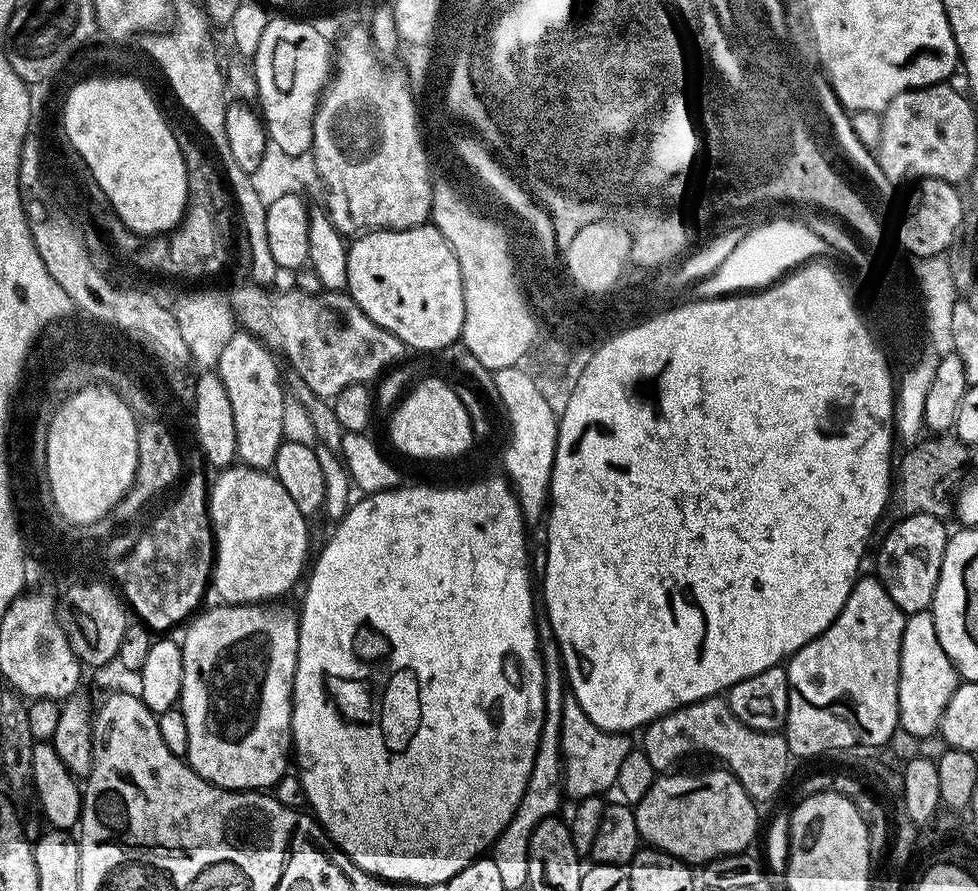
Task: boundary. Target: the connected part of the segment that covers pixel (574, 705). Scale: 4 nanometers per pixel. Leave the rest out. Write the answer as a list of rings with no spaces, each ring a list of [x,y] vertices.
[[[565,699],[564,709],[561,711],[561,732],[560,732],[560,758],[563,764],[563,795],[573,800],[585,800],[587,796],[600,796],[604,791],[615,789],[616,779],[618,778],[618,769],[622,767],[622,762],[626,758],[626,754],[634,751],[632,744],[633,737],[623,732],[607,732],[598,726],[594,726],[594,722],[590,722],[590,718],[586,718],[586,714],[582,710],[582,706],[578,706],[578,702],[574,699]]]

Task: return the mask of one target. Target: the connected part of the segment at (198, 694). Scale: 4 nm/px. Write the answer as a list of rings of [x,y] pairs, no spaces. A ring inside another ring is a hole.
[[[284,602],[221,603],[219,607],[209,612],[201,611],[183,629],[182,686],[178,707],[186,718],[186,760],[203,780],[220,788],[268,790],[276,786],[290,768],[292,687],[298,662],[300,621],[297,613],[291,612]]]

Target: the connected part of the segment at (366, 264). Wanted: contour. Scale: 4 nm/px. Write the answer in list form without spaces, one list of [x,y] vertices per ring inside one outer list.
[[[431,222],[413,228],[383,228],[381,232],[365,232],[355,237],[348,244],[346,291],[371,320],[390,330],[390,334],[397,336],[409,349],[435,353],[461,339],[464,331],[464,287],[458,258]]]

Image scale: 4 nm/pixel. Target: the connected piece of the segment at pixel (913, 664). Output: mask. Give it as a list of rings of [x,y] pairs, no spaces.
[[[931,611],[913,612],[904,621],[900,647],[900,681],[898,682],[899,727],[912,736],[928,736],[940,727],[940,719],[958,687],[958,673],[952,659],[938,642]]]

